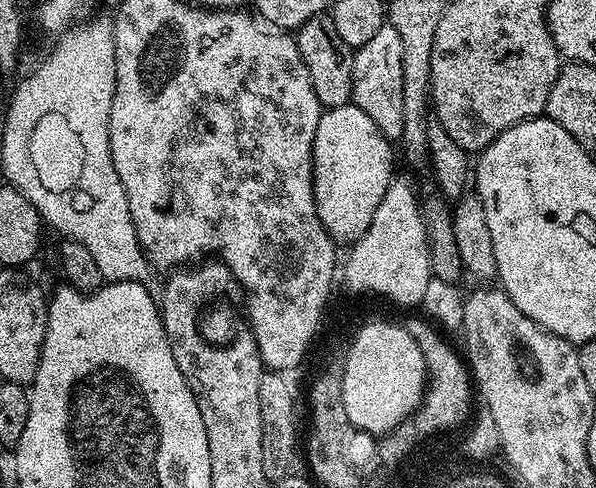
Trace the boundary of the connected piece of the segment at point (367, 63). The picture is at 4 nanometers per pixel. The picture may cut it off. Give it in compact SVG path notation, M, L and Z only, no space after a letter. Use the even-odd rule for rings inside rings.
M385 25L375 32L372 40L353 50L352 105L363 108L371 120L390 140L399 140L403 136L403 44L399 41L399 32L391 25Z

